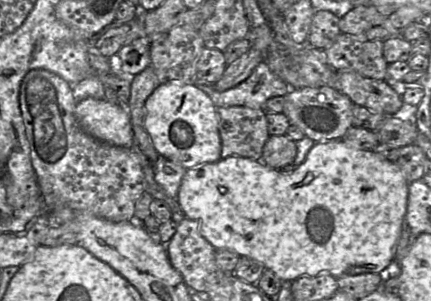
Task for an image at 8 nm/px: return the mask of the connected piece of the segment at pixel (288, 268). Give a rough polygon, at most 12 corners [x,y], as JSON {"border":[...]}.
{"border":[[316,143],[290,174],[229,156],[178,203],[282,281],[381,273],[409,183]]}

